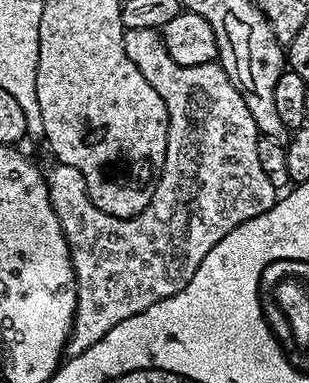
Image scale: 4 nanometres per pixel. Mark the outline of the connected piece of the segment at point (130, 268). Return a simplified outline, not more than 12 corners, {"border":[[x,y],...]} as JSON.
{"border":[[157,29],[126,57],[166,101],[150,205],[102,213],[56,163],[76,278],[69,356],[174,297],[278,198],[219,62]]}

